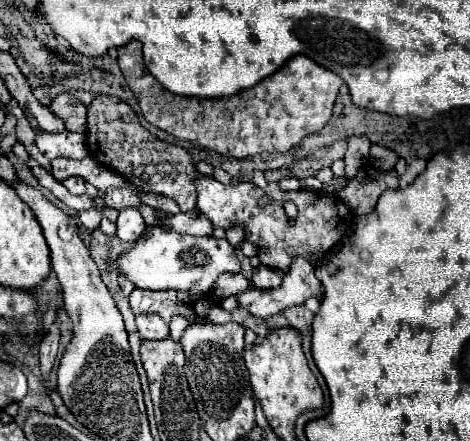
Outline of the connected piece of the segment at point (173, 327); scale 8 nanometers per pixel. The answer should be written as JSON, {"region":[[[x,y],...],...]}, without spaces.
{"region":[[[176,316],[176,320],[172,320],[172,324],[170,324],[170,336],[178,342],[180,336],[184,334],[184,330],[186,330],[188,324],[190,324],[190,322],[184,320],[184,316]]]}

